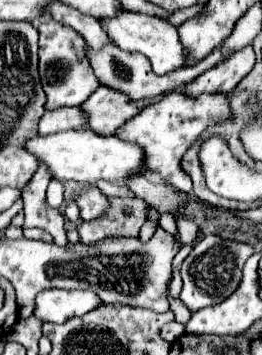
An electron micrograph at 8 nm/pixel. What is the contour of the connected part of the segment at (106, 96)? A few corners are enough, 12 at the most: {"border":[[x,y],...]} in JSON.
{"border":[[98,87],[82,105],[86,129],[112,135],[156,99],[128,103]]}

